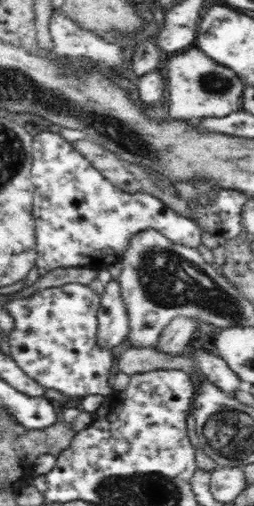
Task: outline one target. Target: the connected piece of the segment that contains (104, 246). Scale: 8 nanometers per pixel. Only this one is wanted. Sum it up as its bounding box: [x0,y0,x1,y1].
[32,132,201,278]

